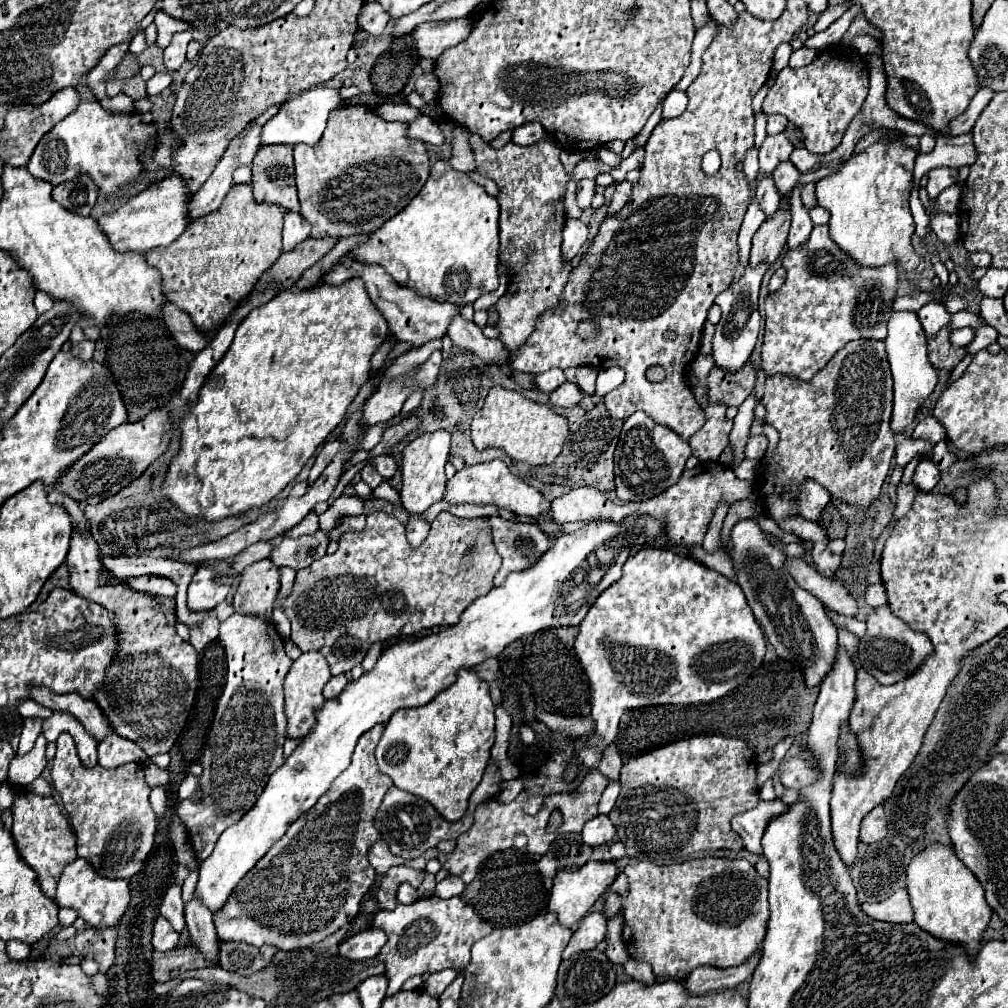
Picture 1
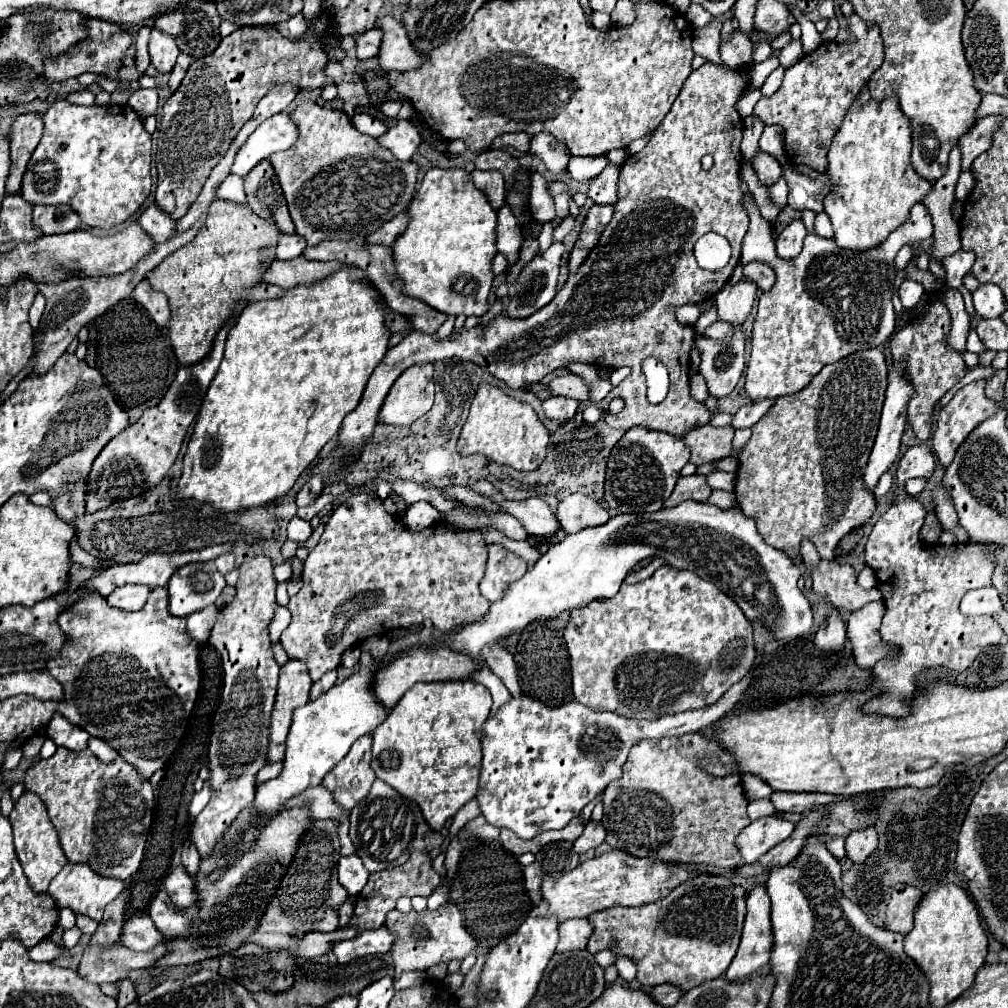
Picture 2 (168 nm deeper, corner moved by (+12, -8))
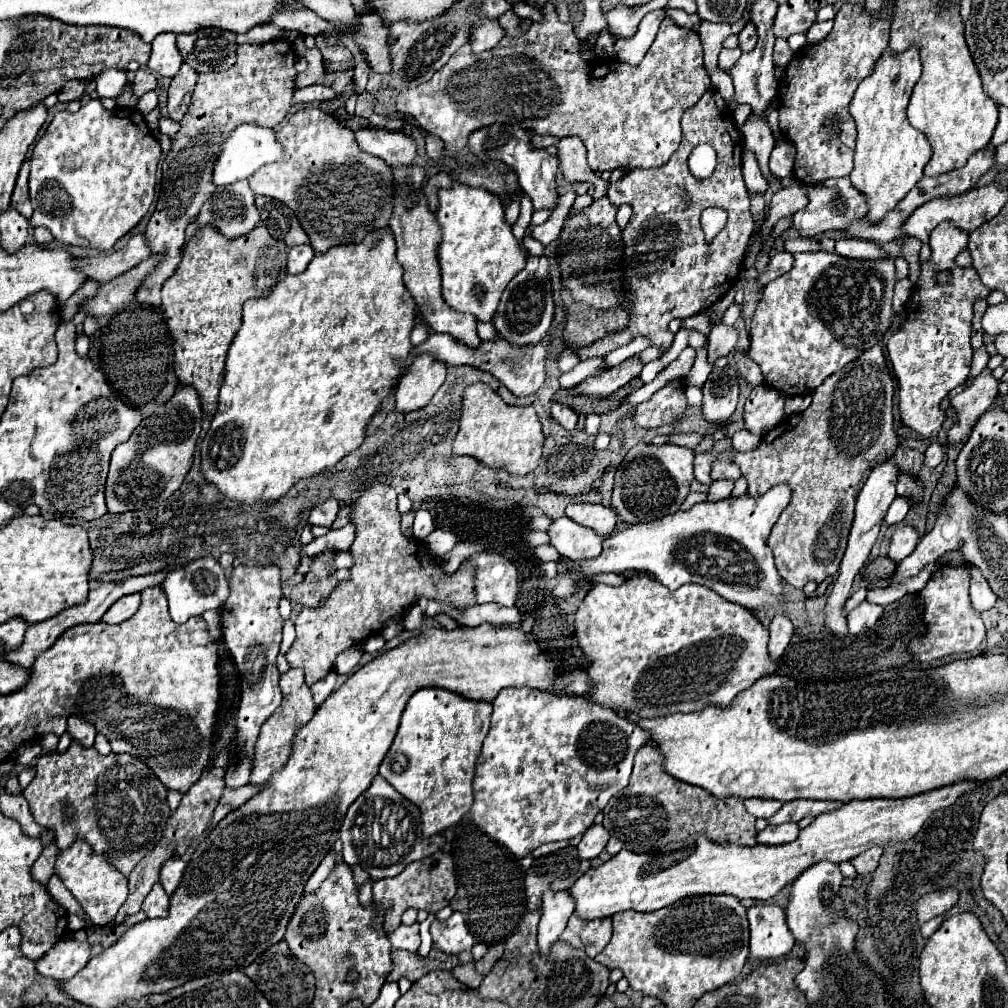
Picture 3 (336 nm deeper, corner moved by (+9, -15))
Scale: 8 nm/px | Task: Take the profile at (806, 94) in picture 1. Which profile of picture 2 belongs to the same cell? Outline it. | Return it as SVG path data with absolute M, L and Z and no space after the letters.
M849 15L847 27L853 37L851 43L823 41L813 53L803 55L793 67L785 69L783 83L773 97L761 97L755 105L755 115L765 125L781 125L785 129L787 157L797 165L809 165L811 169L827 171L827 149L837 133L843 115L857 99L863 85L883 63L883 43L879 27L871 21L863 21L859 15Z

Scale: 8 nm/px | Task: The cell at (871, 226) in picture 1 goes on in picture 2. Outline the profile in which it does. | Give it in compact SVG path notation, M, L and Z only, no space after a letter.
M897 95L883 101L853 101L827 155L833 191L825 199L825 213L833 223L833 241L839 247L867 251L881 245L891 231L907 221L911 205L931 191L931 183L923 181L911 165L911 147L911 123L901 113Z

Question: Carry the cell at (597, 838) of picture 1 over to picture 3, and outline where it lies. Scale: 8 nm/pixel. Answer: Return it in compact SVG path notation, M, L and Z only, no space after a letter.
M592 824L586 830L582 842L578 844L578 854L580 854L580 858L592 860L592 858L596 858L606 848L606 844L608 844L606 828L602 824Z

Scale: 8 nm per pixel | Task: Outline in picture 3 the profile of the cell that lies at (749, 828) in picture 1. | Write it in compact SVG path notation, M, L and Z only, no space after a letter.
M794 822L788 824L780 824L780 826L772 826L768 824L762 832L758 832L756 842L758 844L788 844L792 840L796 840L800 828Z

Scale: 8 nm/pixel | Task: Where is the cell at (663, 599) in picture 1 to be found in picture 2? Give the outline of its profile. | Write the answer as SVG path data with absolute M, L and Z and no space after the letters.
M667 565L659 567L645 581L639 581L635 585L623 583L619 593L611 599L591 601L581 609L571 611L571 617L565 625L563 637L565 637L565 643L567 643L569 655L571 655L571 677L573 677L573 695L575 695L575 699L579 703L591 707L591 709L607 709L607 711L613 711L613 713L617 713L621 717L627 717L627 719L659 719L659 717L675 715L675 713L689 711L689 709L703 709L703 707L715 703L719 697L723 697L723 693L733 683L743 679L743 675L751 669L751 663L755 661L753 625L747 621L747 617L743 615L739 605L735 605L735 601L731 601L725 593L721 593L711 581L701 579L691 571L675 571Z

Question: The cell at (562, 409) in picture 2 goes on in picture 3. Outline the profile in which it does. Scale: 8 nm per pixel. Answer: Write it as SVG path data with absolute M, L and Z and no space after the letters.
M552 404L552 408L550 408L550 416L562 426L562 428L566 428L566 430L574 430L576 428L576 422L578 422L578 414L572 410L572 408L568 408L568 406L564 406L564 404Z

